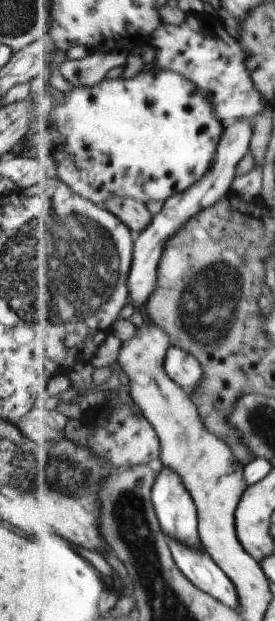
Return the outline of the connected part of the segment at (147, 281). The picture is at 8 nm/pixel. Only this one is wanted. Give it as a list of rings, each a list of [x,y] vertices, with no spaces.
[[[249,119],[237,120],[224,131],[216,151],[215,164],[203,179],[197,181],[183,193],[170,197],[161,211],[152,218],[152,223],[136,237],[135,256],[128,279],[129,301],[135,309],[146,307],[150,297],[158,288],[158,267],[166,244],[195,214],[203,208],[217,203],[225,194],[231,193],[231,185],[236,176],[238,163],[249,153],[249,143],[253,137],[253,124]]]

